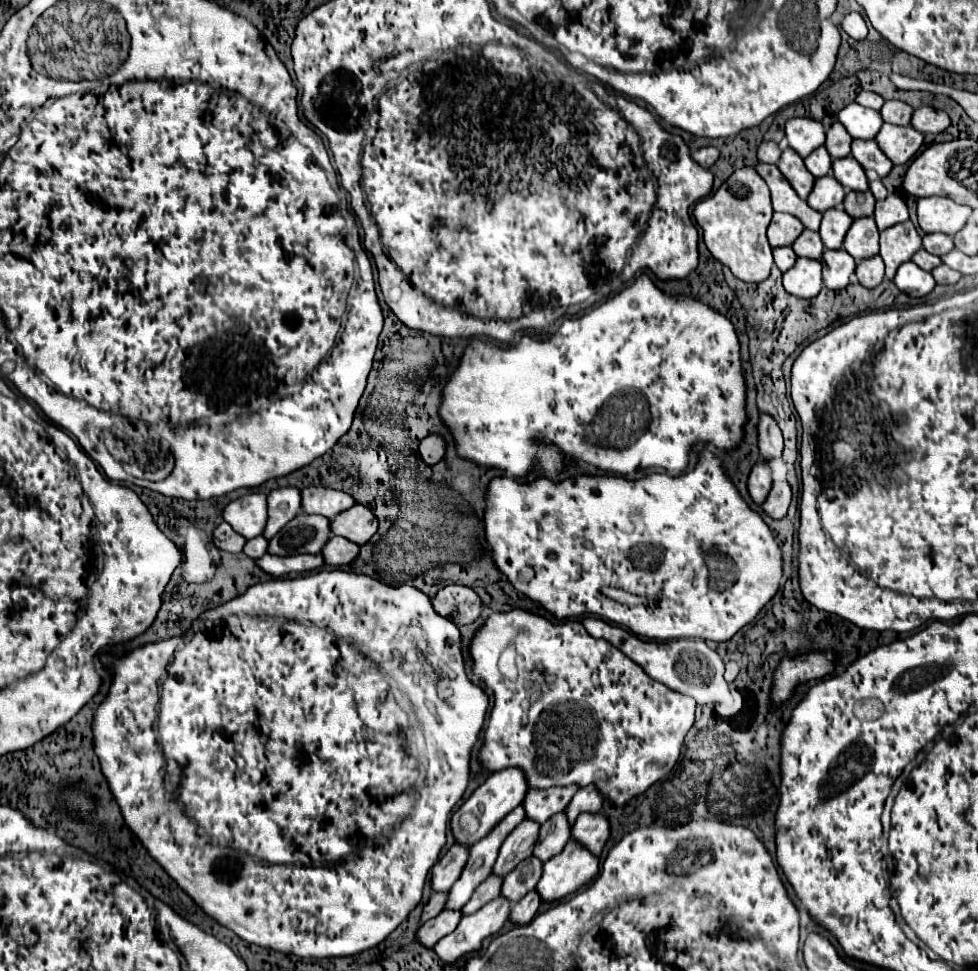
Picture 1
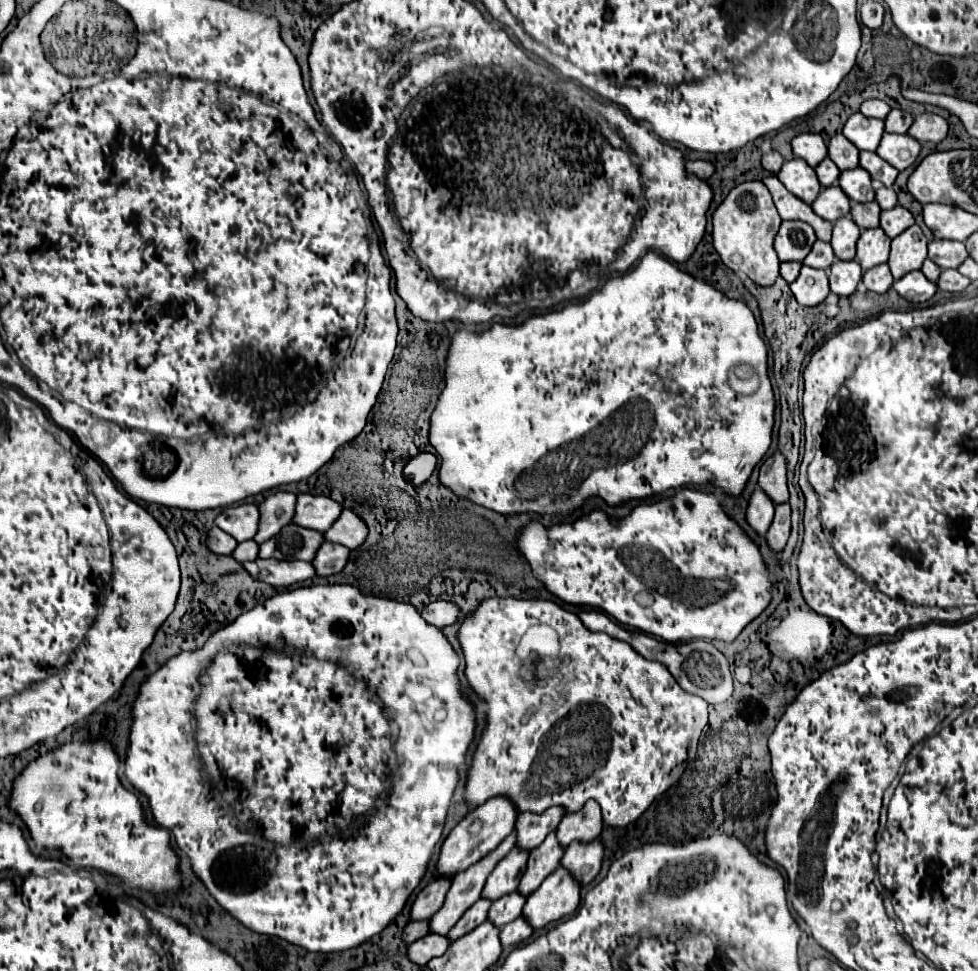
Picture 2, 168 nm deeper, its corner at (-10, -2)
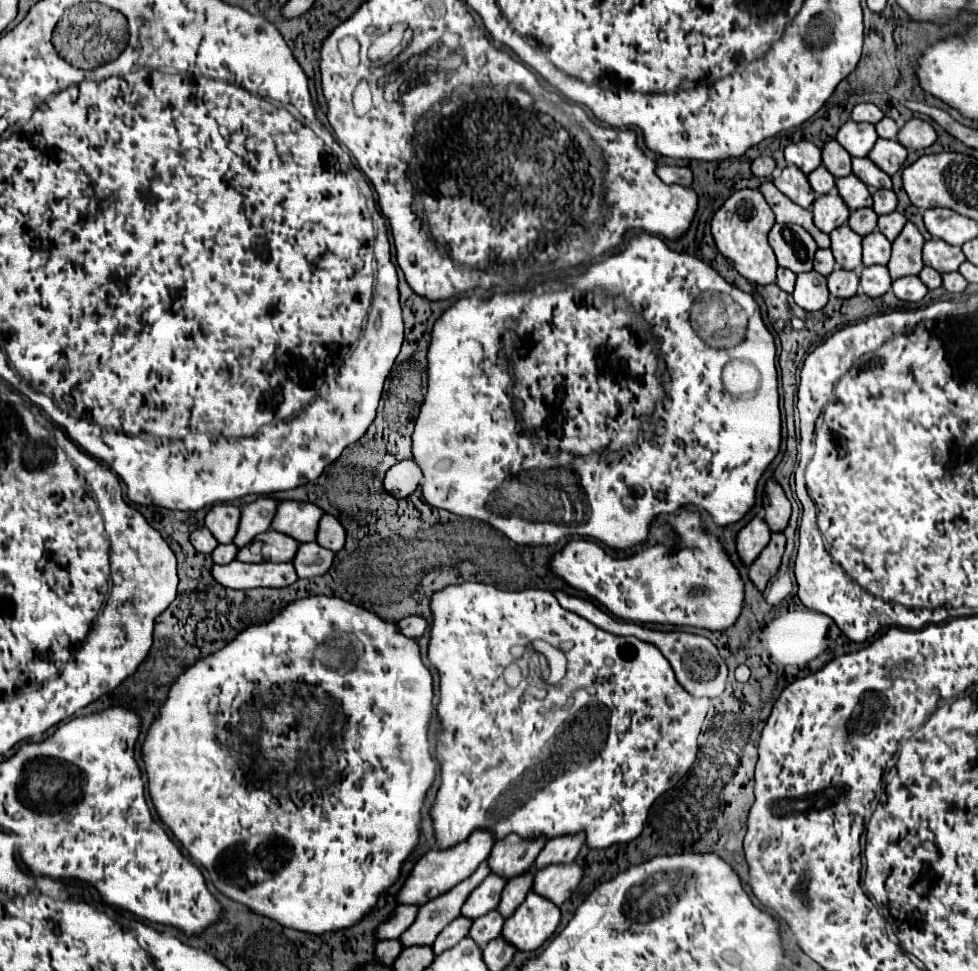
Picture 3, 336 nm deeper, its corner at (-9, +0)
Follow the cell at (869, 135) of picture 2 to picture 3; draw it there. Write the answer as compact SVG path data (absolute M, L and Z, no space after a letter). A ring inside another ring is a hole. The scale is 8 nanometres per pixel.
M846 121L838 129L836 139L852 157L866 157L870 153L870 149L874 147L878 135L876 135L874 125Z

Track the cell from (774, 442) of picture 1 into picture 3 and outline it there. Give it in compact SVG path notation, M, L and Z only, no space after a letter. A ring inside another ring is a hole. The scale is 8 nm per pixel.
M768 481L764 491L764 521L770 533L784 533L790 521L790 501L776 481Z

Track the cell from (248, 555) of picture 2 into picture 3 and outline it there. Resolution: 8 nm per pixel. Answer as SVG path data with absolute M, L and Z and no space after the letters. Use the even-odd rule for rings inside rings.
M232 543L230 545L218 545L214 551L212 551L212 561L214 563L220 563L220 565L224 565L224 563L230 563L230 561L234 561L234 555L238 553L238 547L234 547Z

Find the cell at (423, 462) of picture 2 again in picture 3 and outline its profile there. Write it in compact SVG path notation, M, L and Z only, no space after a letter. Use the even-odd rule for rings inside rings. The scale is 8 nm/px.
M412 459L400 461L384 475L384 489L390 495L402 499L408 497L420 485L420 479L422 479L422 471L418 471L418 465Z

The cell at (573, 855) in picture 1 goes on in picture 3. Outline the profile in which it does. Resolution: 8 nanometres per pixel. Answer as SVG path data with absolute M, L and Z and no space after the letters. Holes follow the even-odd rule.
M528 893L524 903L504 921L500 937L518 951L536 951L556 931L560 923L560 909L546 903L540 895Z

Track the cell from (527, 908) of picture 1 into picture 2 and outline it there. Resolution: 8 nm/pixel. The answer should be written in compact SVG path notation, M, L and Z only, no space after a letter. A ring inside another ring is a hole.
M521 915L517 917L515 921L507 923L503 929L501 929L501 941L503 941L503 947L507 945L517 945L517 943L523 943L527 941L531 935L533 935L533 927L531 923Z

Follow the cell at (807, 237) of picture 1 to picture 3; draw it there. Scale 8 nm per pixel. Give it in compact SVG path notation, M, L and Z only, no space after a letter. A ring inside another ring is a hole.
M818 249L816 251L816 259L814 259L814 271L818 271L820 275L828 277L834 269L834 257L830 249Z

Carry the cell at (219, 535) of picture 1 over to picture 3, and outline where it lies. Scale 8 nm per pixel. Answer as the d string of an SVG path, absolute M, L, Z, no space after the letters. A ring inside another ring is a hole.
M200 527L200 529L192 531L192 533L190 533L190 543L192 543L192 547L194 547L198 553L206 553L206 555L212 553L214 547L218 545L218 541L210 535L208 527Z

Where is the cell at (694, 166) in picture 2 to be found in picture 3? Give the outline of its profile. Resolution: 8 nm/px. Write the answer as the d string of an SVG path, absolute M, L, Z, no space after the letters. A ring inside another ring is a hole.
M656 167L656 175L666 185L690 187L690 183L692 183L692 171L688 167Z

